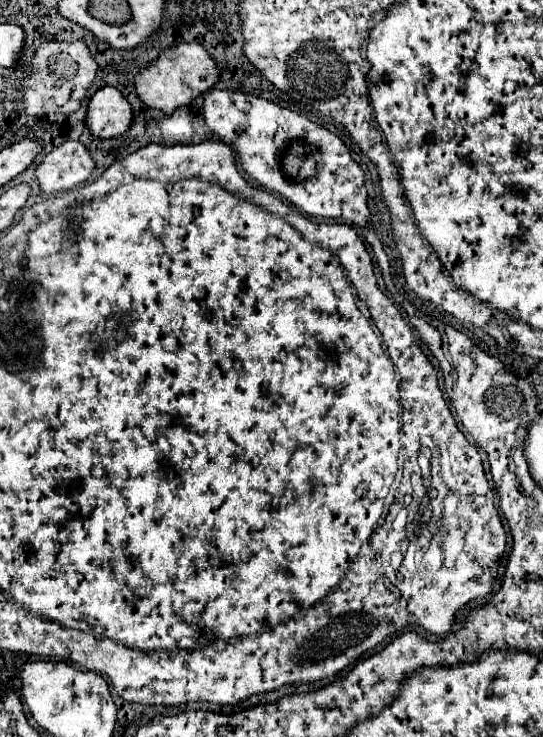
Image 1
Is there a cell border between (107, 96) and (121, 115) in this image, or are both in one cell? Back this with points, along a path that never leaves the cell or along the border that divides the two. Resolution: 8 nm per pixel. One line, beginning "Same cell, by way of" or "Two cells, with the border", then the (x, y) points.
Same cell, by way of (108, 109)

